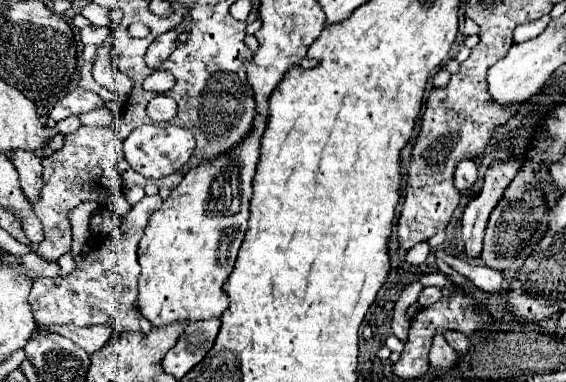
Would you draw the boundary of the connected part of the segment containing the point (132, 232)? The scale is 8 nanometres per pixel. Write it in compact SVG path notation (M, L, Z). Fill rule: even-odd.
M145 195L137 205L131 207L127 213L121 233L117 241L93 245L89 257L77 265L77 269L69 277L43 277L36 279L29 295L29 303L33 307L35 323L41 325L63 325L75 323L79 327L89 325L109 325L117 331L141 331L135 301L137 301L137 277L139 277L139 263L137 263L137 243L143 235L149 215L159 209L163 199L159 195L149 197Z

